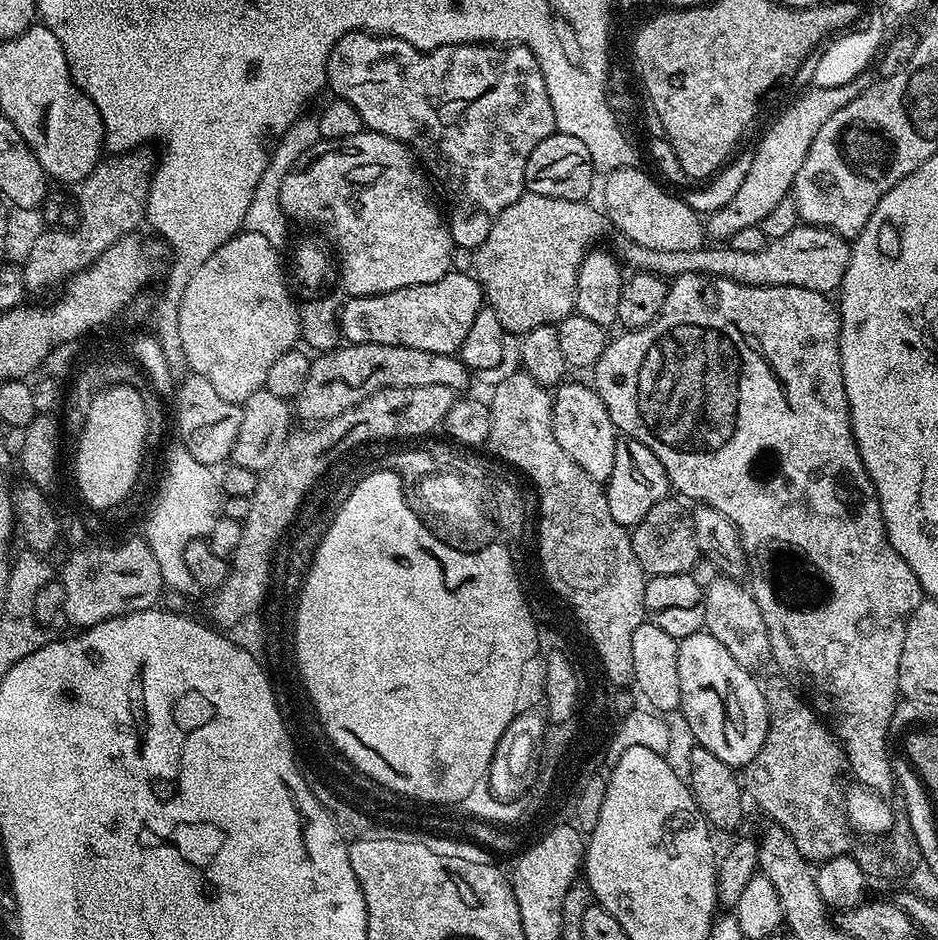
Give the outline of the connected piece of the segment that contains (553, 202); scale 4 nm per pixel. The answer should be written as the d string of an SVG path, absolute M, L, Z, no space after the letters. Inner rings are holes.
M525 191L516 204L511 204L506 210L502 210L500 216L493 219L490 234L486 234L486 242L475 249L474 275L480 281L487 307L498 314L505 333L523 334L538 326L557 325L576 312L580 263L593 251L595 244L592 243L603 234L604 224L606 228L605 213L597 208L592 202L546 198L542 194Z

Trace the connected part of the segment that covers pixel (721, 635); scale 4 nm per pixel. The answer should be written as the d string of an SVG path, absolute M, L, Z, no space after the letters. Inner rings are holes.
M719 578L705 587L704 628L714 638L718 638L718 642L722 642L726 650L730 650L734 662L738 662L738 666L742 666L748 672L755 673L756 668L762 667L764 663L767 665L771 661L770 638L766 634L766 622L762 622L762 610L758 610L758 602L753 598L751 591L739 580Z

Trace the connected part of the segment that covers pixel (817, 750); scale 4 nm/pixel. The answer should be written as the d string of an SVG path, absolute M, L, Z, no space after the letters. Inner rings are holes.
M772 674L768 684L763 685L764 697L766 698L766 706L768 707L768 733L766 734L766 742L762 742L762 750L758 750L758 754L754 754L754 758L750 758L750 762L745 764L742 769L742 788L748 796L772 819L773 825L785 828L790 834L790 838L798 846L801 854L809 860L809 862L825 862L834 859L836 856L847 856L853 851L852 836L854 837L853 829L848 823L848 815L844 813L844 801L846 799L845 789L840 789L840 775L845 775L846 761L844 758L844 750L840 746L840 741L836 739L831 727L818 715L815 708L811 704L805 702L799 691L793 688L783 676Z

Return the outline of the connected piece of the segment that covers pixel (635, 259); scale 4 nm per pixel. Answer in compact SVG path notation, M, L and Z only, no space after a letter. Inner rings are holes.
M803 222L790 230L790 234L769 240L765 248L758 250L758 254L746 254L730 246L705 246L684 251L650 250L631 242L623 246L623 263L627 267L629 264L629 269L637 272L654 272L665 278L697 272L707 276L725 276L727 280L750 286L798 286L825 294L835 293L839 289L852 253L849 241L843 240L834 230Z

